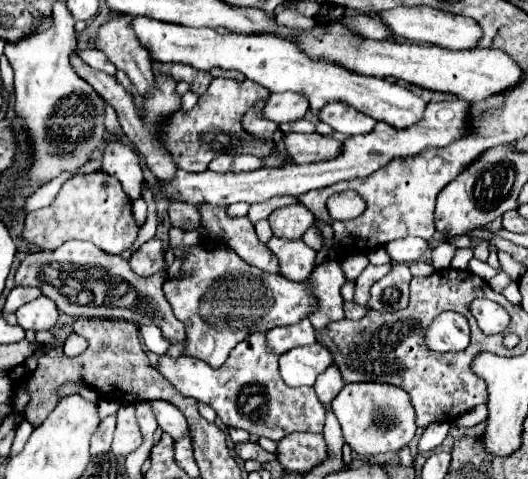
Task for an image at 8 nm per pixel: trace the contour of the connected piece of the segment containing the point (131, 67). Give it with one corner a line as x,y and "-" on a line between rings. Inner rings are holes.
120,16
104,22
96,36
88,40
88,44
96,50
102,50
118,70
126,72
136,90
144,94
148,88
152,88
152,58
138,42
134,30
130,28
130,20
130,16

